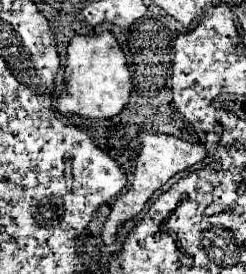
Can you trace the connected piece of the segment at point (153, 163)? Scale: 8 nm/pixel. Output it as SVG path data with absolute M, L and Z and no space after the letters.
M150 134L144 138L142 142L142 152L138 156L138 162L136 162L134 170L134 180L132 180L132 186L128 188L126 194L118 196L118 200L112 204L112 212L110 212L110 218L106 220L104 228L102 228L102 240L104 244L114 244L116 240L116 234L120 230L120 226L132 218L136 218L144 204L152 198L152 194L156 190L160 190L174 174L202 162L206 158L206 150L204 146L198 146L198 144L190 144L190 142L184 142L180 138L174 138L174 136L164 136L164 134Z

